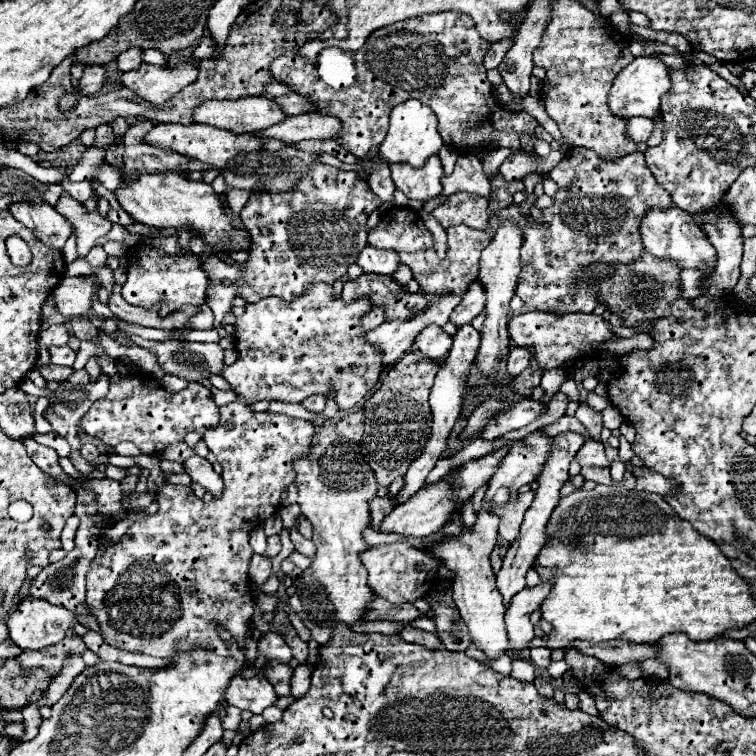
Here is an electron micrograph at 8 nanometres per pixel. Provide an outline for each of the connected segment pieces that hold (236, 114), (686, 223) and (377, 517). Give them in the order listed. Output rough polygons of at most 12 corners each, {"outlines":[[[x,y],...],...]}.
{"outlines":[[[270,98],[212,100],[194,122],[258,132],[286,114]],[[676,206],[652,210],[640,226],[648,254],[706,270],[714,246]],[[392,498],[370,500],[372,528],[380,532],[382,520],[392,512]]]}

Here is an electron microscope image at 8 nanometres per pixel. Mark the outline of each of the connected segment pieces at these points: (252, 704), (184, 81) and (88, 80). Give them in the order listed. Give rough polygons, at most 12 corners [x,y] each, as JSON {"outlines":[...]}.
{"outlines":[[[260,676],[232,678],[224,700],[240,710],[262,714],[278,696]],[[194,62],[142,64],[122,84],[150,104],[164,104],[198,80]],[[86,66],[80,96],[96,94],[106,82],[106,66]]]}

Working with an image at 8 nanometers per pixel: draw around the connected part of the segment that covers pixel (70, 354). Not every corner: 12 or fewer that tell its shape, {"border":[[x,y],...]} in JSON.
{"border":[[52,346],[52,364],[72,366],[76,352],[70,346]]}

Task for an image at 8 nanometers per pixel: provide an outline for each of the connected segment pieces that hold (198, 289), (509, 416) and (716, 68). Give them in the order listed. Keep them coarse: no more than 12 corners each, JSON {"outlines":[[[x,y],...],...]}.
{"outlines":[[[178,232],[184,258],[136,246],[122,298],[168,316],[204,304],[208,276]],[[524,398],[482,430],[482,438],[494,440],[518,430],[546,412],[546,404]],[[717,61],[709,66],[742,94],[748,92],[738,77],[733,75],[727,64]]]}

